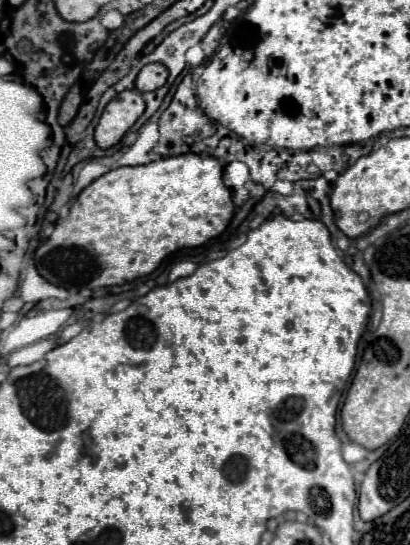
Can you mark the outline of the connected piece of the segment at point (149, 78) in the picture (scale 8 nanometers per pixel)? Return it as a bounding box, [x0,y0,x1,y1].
[135,63,167,93]

